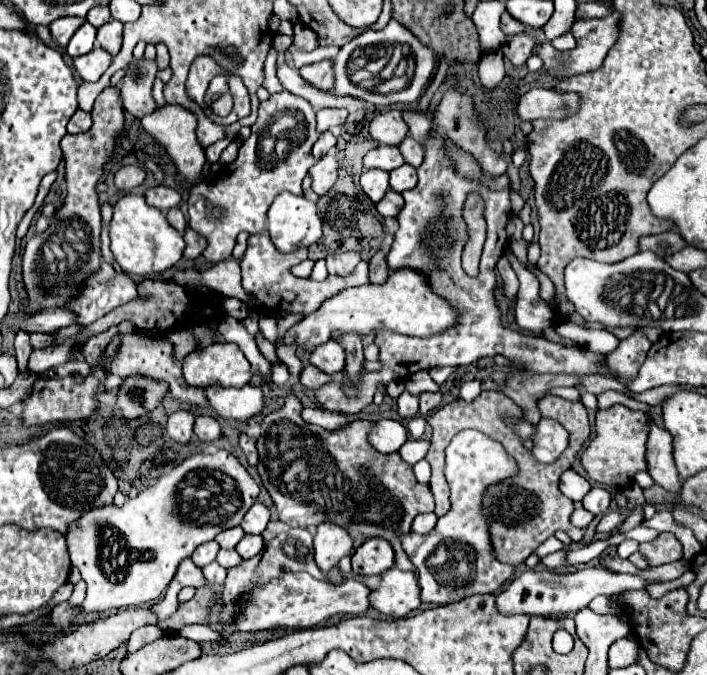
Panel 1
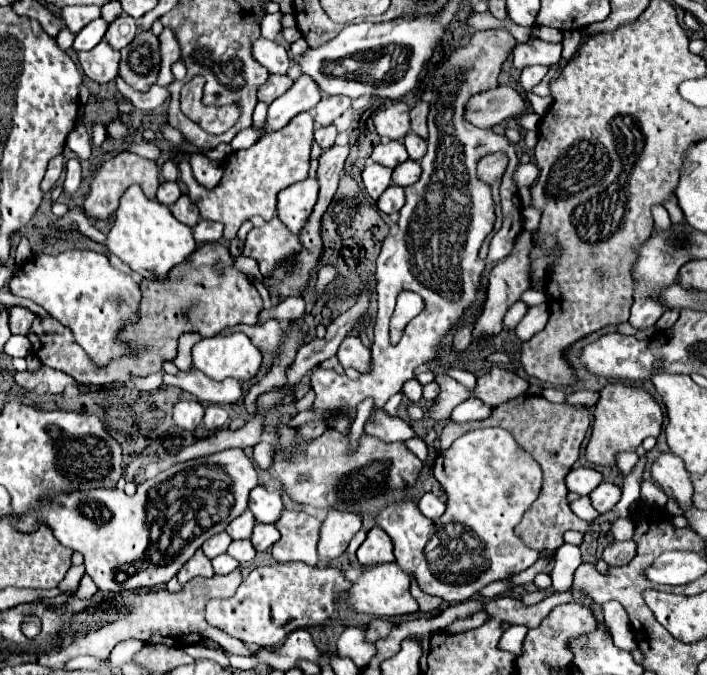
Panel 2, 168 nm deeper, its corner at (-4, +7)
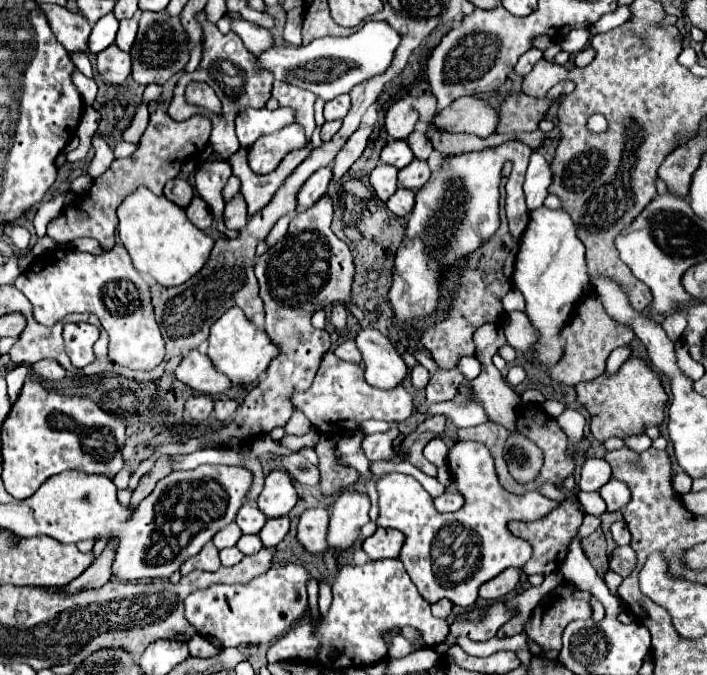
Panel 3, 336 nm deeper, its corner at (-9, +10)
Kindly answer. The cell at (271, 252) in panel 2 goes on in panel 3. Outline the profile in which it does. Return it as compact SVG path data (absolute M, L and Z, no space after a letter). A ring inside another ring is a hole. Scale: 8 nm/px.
M289 217L277 219L277 223L273 225L273 229L271 229L271 233L267 235L265 243L267 243L269 247L273 247L275 243L279 243L279 241L285 237L285 233L287 233L287 225L289 225Z

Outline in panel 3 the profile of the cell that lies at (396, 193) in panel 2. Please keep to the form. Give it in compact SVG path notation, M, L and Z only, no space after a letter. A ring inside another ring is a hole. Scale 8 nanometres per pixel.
M399 187L389 199L387 199L387 207L391 213L395 213L397 217L405 217L415 203L415 193L411 189Z

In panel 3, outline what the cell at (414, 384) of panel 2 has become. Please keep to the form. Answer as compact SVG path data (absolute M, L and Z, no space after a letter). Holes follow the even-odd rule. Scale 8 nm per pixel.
M417 365L411 371L411 383L413 383L415 389L425 389L427 383L429 383L429 371L423 365Z

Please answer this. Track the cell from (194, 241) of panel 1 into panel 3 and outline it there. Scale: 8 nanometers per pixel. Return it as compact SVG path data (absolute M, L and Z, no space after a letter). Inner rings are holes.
M241 195L231 199L225 205L223 223L225 223L227 229L243 229L245 227L245 223L247 223L247 205L245 205L245 199Z

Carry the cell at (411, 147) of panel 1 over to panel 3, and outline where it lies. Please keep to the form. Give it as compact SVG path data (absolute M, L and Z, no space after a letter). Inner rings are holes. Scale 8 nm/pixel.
M413 131L413 133L409 135L407 143L409 143L409 147L411 147L411 151L415 153L417 159L427 159L429 153L433 151L429 137L427 137L425 133L421 133L421 131Z

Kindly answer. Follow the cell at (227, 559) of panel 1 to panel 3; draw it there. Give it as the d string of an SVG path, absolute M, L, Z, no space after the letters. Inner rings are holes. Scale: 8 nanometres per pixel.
M243 535L239 541L237 541L237 549L243 553L243 555L253 555L257 553L259 549L263 549L263 543L257 535Z

